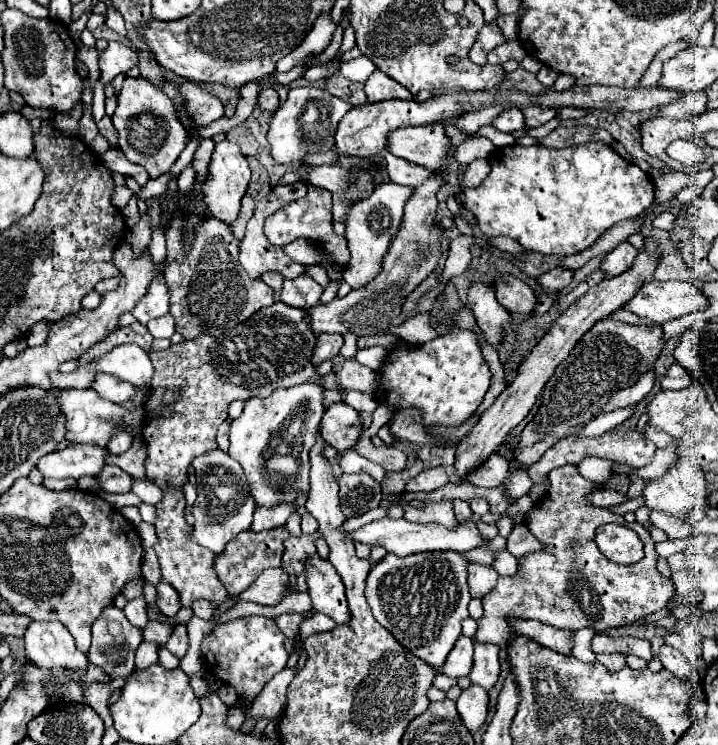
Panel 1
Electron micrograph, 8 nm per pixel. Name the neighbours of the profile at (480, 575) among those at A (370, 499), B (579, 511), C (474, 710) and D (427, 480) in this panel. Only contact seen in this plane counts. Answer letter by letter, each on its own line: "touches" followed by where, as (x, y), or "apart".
A: apart
B: touches (491, 589)
C: apart
D: apart

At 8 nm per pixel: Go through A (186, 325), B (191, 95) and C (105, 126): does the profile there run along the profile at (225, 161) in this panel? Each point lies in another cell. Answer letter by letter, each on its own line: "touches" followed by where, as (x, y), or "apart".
A: touches (219, 219)
B: apart
C: apart

